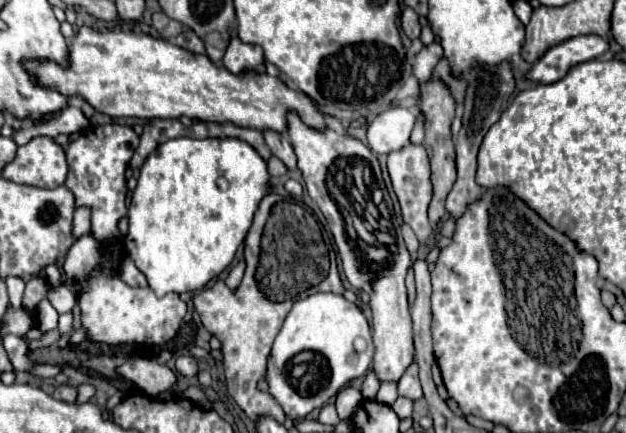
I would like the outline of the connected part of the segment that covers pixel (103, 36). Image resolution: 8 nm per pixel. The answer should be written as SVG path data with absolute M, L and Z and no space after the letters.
M80 27L68 45L68 67L48 61L24 61L26 73L40 85L64 97L82 97L96 111L110 117L138 119L178 119L182 115L200 121L234 123L252 129L286 129L286 111L294 109L306 125L324 129L318 105L304 93L284 85L282 79L258 73L234 75L214 65L208 55L198 55L146 33Z

